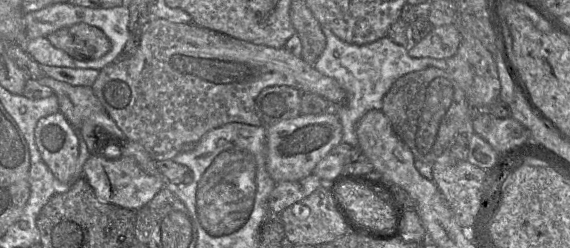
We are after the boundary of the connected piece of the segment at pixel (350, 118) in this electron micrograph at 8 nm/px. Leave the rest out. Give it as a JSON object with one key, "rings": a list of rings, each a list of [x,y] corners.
{"rings":[[[326,26],[321,27],[326,37],[326,47],[313,66],[320,73],[335,79],[347,93],[345,102],[333,105],[333,111],[343,128],[342,142],[352,146],[359,146],[356,134],[357,122],[369,110],[382,109],[383,97],[397,79],[428,67],[447,70],[445,59],[413,58],[408,54],[407,47],[396,44],[388,36],[369,44],[355,45],[344,42]]]}

